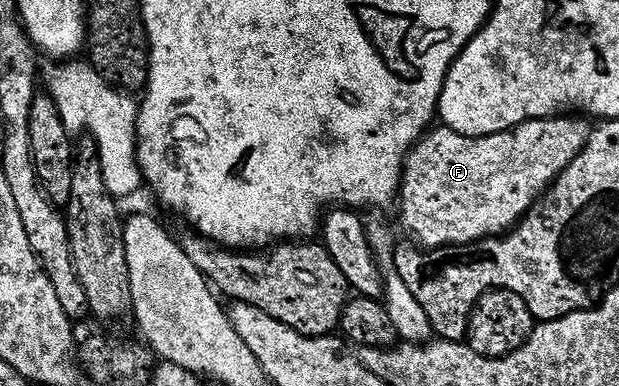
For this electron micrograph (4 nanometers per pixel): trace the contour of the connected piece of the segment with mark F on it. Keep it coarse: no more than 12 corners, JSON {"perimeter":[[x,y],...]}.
{"perimeter":[[575,114],[432,127],[400,226],[427,250],[506,233],[585,146]]}

